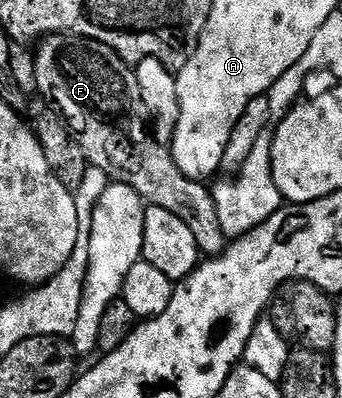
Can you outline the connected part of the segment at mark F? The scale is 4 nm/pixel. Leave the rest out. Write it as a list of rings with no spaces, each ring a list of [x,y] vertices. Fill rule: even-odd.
[[[45,35],[35,44],[37,89],[41,96],[56,102],[59,112],[72,135],[82,145],[89,164],[97,171],[110,173],[111,178],[127,187],[133,187],[145,204],[170,209],[182,221],[190,225],[194,241],[198,241],[201,256],[215,257],[223,253],[226,236],[222,221],[218,221],[218,205],[214,205],[211,190],[199,179],[191,179],[178,169],[172,159],[172,152],[152,135],[146,101],[142,101],[142,89],[138,89],[135,70],[121,59],[115,46],[104,44],[100,39],[83,39],[81,35]]]

